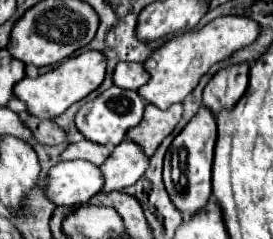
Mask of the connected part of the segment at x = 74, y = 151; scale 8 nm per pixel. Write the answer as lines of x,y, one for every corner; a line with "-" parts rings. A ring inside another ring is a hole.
81,141
81,143
71,143
63,153
61,157
67,161
67,159
85,159
85,161
91,161
95,165
103,165
105,159
109,157
109,149
105,145
99,145
99,143
91,143
91,141

